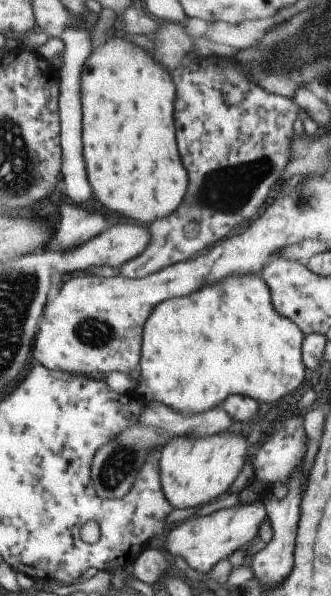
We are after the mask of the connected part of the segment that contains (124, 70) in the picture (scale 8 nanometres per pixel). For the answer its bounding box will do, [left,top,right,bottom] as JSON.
[80,38,187,222]

